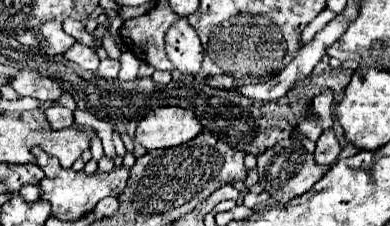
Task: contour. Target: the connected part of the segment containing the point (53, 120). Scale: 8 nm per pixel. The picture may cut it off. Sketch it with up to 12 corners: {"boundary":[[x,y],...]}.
{"boundary":[[60,104],[46,108],[46,118],[54,130],[74,122],[72,110]]}

